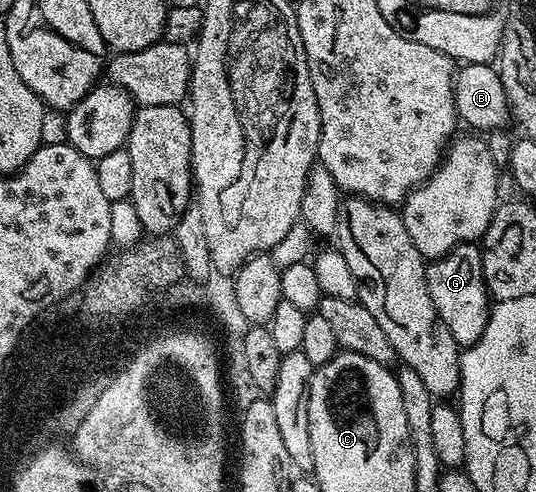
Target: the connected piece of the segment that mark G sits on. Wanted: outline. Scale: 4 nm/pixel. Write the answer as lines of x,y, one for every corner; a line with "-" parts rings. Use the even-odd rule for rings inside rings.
474,243
458,245
451,253
433,258
426,267
426,282
428,295
432,295
432,303
440,319
444,319
444,327
452,331
452,339
456,339
459,347
475,345
480,335
484,335
484,327
488,327
492,308
492,298
482,274
481,248

